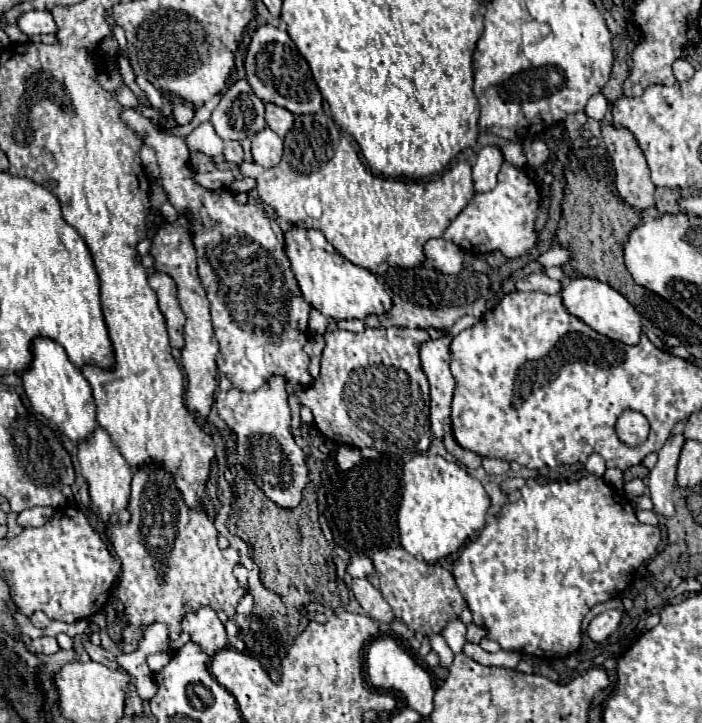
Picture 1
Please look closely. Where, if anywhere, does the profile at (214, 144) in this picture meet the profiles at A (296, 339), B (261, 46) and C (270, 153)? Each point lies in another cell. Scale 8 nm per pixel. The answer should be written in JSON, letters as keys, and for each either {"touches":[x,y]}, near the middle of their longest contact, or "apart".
{"A":{"touches":[187,145]},"B":"apart","C":"apart"}

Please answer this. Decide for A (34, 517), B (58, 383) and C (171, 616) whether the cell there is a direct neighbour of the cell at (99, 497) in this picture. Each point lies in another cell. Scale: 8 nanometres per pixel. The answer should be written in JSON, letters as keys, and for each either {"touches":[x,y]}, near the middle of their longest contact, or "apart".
{"A":"apart","B":{"touches":[88,436]},"C":{"touches":[128,506]}}

